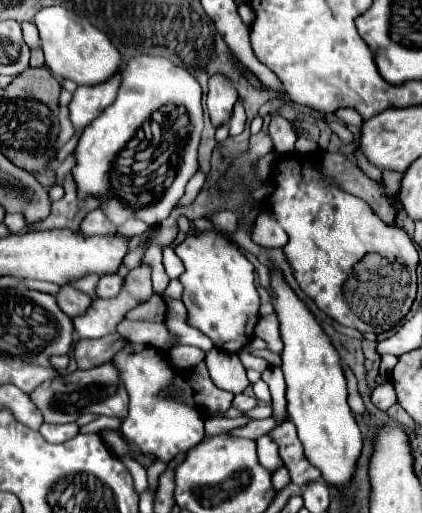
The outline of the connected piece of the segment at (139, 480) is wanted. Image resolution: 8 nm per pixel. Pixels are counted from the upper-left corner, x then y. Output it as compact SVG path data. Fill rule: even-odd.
M124 457L124 459L122 459L122 463L130 469L130 473L132 473L132 477L134 477L134 489L136 489L136 493L138 493L138 495L142 495L142 493L146 491L146 487L148 487L144 467L136 465L136 463L134 463L132 459L128 459L128 457Z

